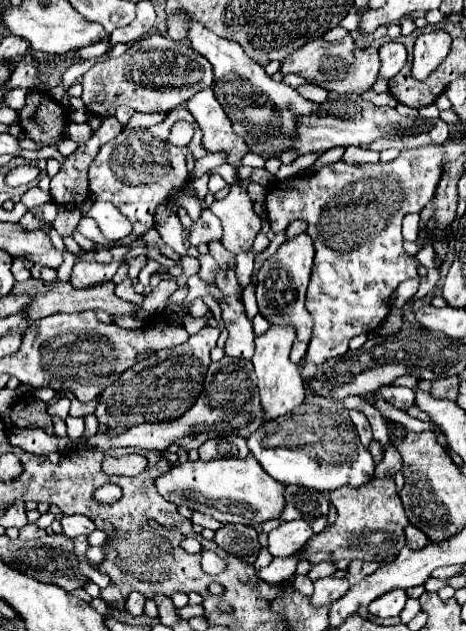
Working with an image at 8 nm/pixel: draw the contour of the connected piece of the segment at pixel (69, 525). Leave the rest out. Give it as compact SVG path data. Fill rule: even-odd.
M81 514L63 516L61 526L63 526L63 534L69 536L69 538L75 538L75 536L81 536L81 534L91 534L97 528L93 524L93 520L89 520L87 516L81 516Z

